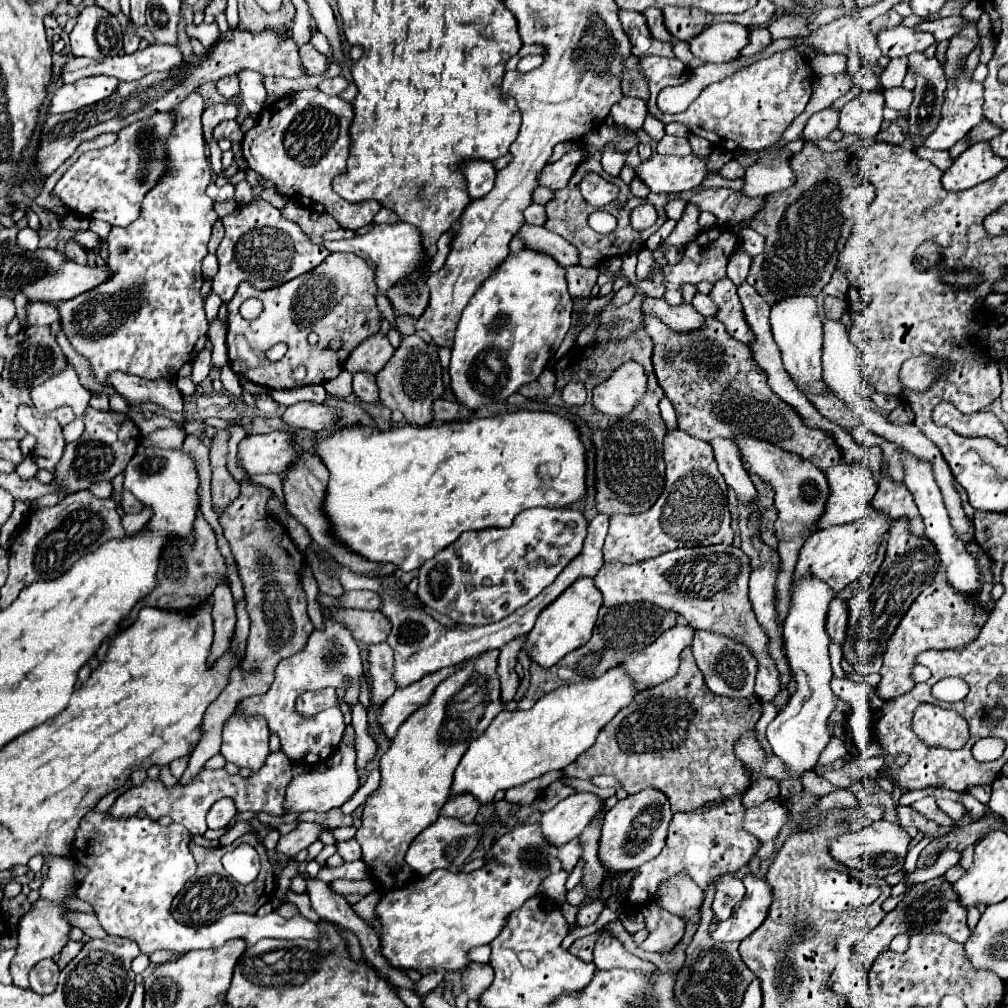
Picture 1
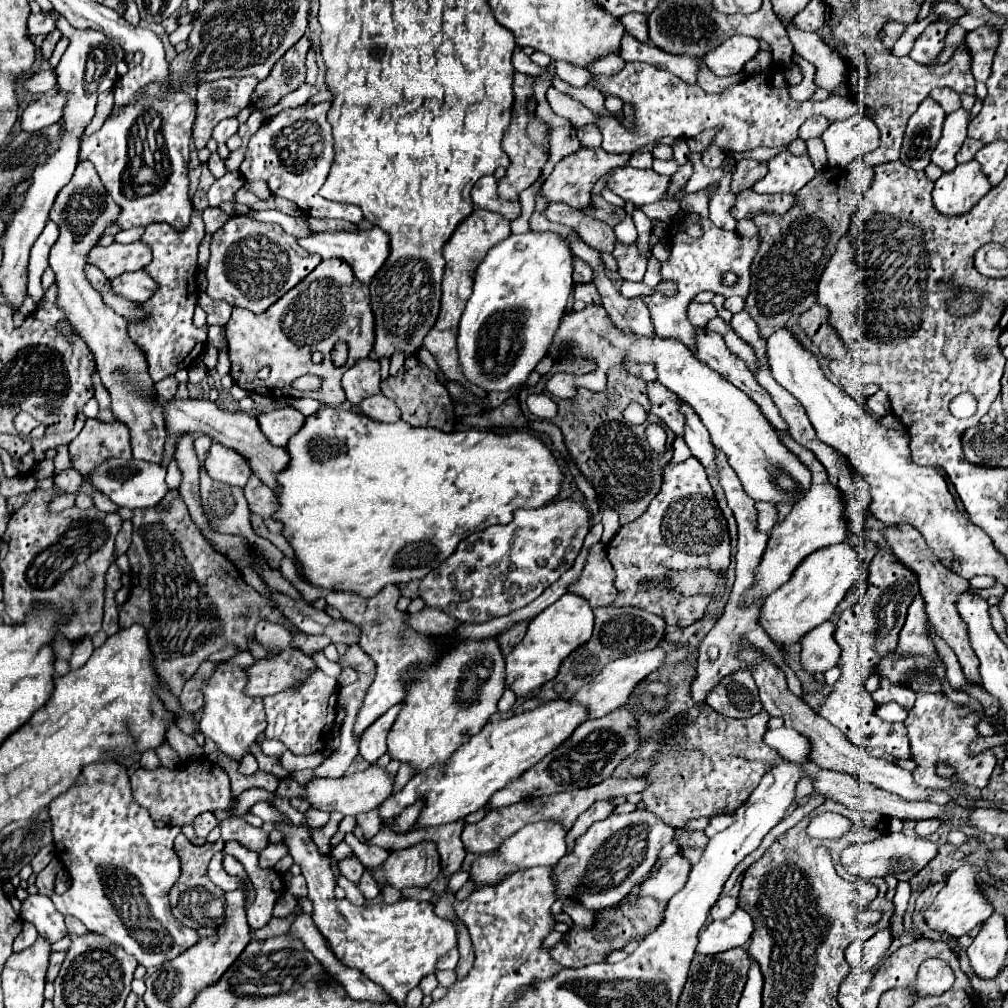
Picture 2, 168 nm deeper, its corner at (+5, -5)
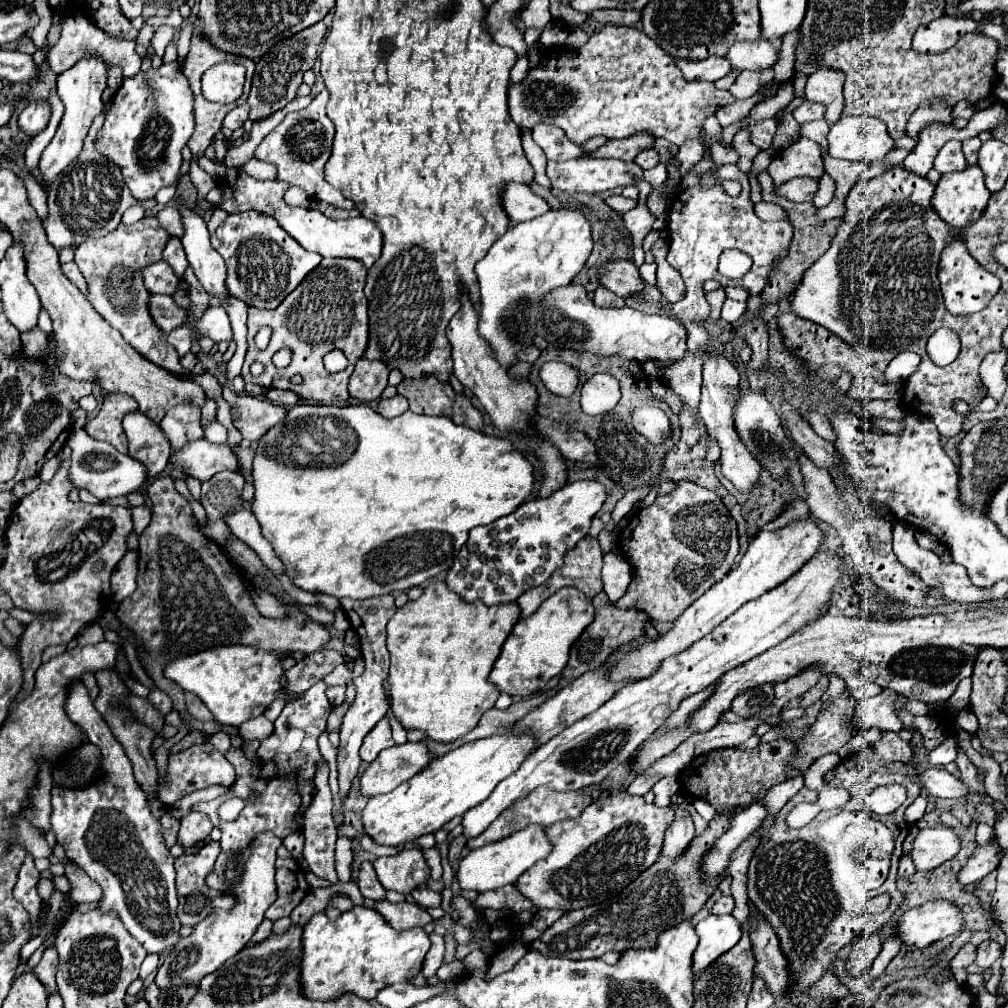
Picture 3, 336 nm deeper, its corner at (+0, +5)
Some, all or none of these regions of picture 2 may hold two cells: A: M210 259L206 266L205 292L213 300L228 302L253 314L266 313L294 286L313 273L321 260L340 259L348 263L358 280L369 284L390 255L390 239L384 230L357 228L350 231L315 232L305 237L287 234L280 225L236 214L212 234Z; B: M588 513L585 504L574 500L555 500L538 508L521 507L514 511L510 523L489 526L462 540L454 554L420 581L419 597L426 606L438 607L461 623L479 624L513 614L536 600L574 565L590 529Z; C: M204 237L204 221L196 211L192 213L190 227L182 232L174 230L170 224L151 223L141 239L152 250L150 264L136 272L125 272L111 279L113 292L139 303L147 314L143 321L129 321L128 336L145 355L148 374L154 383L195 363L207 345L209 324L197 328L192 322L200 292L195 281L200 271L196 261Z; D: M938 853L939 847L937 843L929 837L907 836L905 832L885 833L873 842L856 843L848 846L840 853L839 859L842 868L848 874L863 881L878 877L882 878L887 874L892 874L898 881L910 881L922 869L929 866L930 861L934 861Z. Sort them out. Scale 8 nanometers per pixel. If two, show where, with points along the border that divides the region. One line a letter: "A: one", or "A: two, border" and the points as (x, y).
A: two, border (297, 237), (296, 242), (306, 252), (315, 253), (323, 258)
B: one
C: two, border (142, 269), (152, 278), (158, 288), (148, 299), (140, 304)
D: one

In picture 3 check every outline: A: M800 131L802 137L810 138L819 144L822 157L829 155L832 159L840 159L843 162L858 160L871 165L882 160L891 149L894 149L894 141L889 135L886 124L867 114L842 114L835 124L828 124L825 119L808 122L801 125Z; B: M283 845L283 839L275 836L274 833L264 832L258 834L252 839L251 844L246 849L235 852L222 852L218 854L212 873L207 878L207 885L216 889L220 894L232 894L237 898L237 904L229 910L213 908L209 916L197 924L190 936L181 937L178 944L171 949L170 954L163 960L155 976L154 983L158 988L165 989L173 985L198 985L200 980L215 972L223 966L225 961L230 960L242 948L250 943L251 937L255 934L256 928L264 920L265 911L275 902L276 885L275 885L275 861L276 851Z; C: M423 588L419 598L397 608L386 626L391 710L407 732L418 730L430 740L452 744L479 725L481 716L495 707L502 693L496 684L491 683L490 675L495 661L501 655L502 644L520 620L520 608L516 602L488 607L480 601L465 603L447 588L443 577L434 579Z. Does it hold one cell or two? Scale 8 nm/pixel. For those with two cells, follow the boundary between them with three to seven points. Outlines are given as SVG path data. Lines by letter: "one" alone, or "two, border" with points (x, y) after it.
A: two, border (830, 124), (827, 133), (828, 154)
B: one
C: one

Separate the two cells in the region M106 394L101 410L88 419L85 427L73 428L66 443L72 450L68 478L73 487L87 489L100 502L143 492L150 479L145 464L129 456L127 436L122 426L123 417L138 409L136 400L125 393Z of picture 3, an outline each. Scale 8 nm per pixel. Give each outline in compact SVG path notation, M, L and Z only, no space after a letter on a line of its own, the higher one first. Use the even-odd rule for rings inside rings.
M106 393L101 410L88 419L84 429L94 440L108 442L119 452L128 453L128 441L122 426L123 417L138 409L136 400L125 393Z
M84 427L73 428L66 444L72 450L68 478L72 480L73 487L87 489L100 502L115 499L115 497L127 498L128 494L145 490L150 476L141 460L132 458L128 453L119 452L108 442L94 440L87 435Z

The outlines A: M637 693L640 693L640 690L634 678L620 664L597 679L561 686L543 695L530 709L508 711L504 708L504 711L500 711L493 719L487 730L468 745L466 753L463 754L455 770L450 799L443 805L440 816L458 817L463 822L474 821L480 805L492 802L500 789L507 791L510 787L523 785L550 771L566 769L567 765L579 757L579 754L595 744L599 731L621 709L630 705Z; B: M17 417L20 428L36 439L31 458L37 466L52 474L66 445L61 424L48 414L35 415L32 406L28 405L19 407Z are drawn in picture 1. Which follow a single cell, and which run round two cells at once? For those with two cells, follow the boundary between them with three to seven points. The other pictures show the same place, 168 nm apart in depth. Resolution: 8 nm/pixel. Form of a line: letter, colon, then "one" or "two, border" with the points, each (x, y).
A: two, border (451, 796), (461, 792), (470, 792), (482, 803)
B: one

